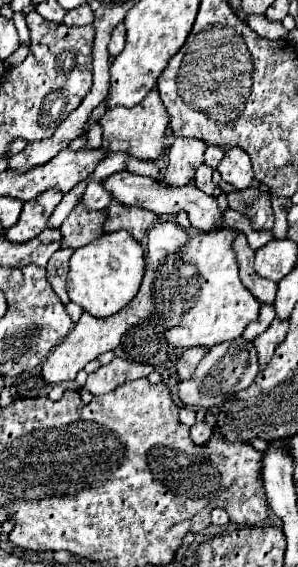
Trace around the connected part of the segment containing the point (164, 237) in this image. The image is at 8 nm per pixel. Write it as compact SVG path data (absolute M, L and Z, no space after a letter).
M157 222L155 228L151 228L151 232L149 232L147 272L145 272L143 284L145 284L145 280L153 280L153 272L161 264L161 258L173 254L187 240L189 240L189 236L187 236L187 232L179 224L173 224L173 222Z

